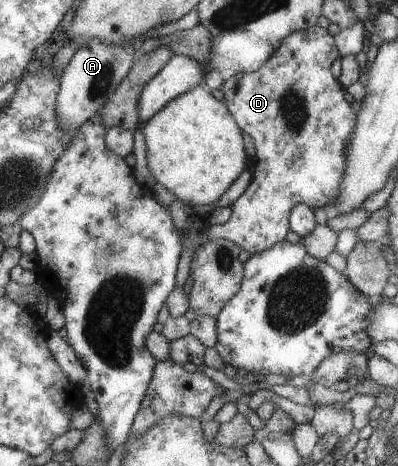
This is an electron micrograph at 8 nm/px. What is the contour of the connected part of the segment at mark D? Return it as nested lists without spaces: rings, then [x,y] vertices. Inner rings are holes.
[[[314,25],[308,29],[302,29],[301,31],[294,31],[286,36],[281,44],[277,47],[276,51],[268,57],[266,62],[256,71],[253,72],[236,72],[235,74],[224,76],[222,87],[220,87],[220,93],[226,105],[228,106],[229,112],[233,114],[234,121],[237,122],[238,127],[250,136],[250,139],[254,141],[254,149],[256,150],[256,156],[253,159],[254,169],[252,169],[251,178],[249,183],[244,189],[244,192],[234,201],[229,207],[232,213],[225,223],[222,225],[211,225],[208,224],[204,228],[202,239],[206,237],[208,241],[212,239],[226,239],[232,241],[246,251],[246,255],[254,254],[256,252],[264,251],[278,243],[278,241],[284,240],[286,233],[289,229],[289,215],[290,209],[298,203],[307,205],[311,210],[318,207],[324,208],[326,211],[330,211],[334,205],[334,199],[338,197],[338,189],[341,188],[342,173],[344,173],[346,163],[346,147],[350,143],[354,133],[354,125],[357,124],[354,119],[354,111],[350,109],[350,105],[344,101],[344,91],[340,87],[339,81],[336,81],[332,75],[330,75],[330,63],[334,59],[338,59],[338,51],[336,51],[336,45],[334,45],[334,36],[328,33],[327,28],[322,28]]]

